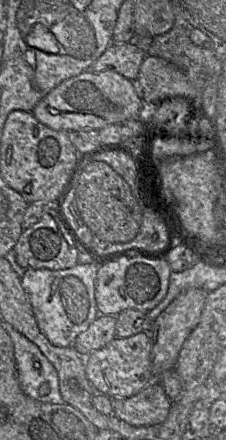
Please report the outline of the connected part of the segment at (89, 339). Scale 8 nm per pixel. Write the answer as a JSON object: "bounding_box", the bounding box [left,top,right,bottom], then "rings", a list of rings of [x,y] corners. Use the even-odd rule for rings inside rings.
{"bounding_box":[73,314,116,356],"rings":[[[99,314],[89,327],[76,337],[73,347],[82,356],[87,356],[111,342],[116,337],[115,329],[116,316]]]}

